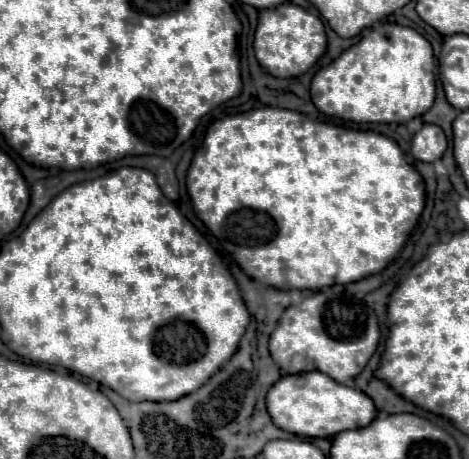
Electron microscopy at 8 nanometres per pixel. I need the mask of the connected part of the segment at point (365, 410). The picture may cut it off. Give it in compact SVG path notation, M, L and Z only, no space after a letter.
M323 372L283 376L267 392L267 412L275 426L305 438L331 438L343 430L367 426L377 414L373 400L357 388L335 382Z

